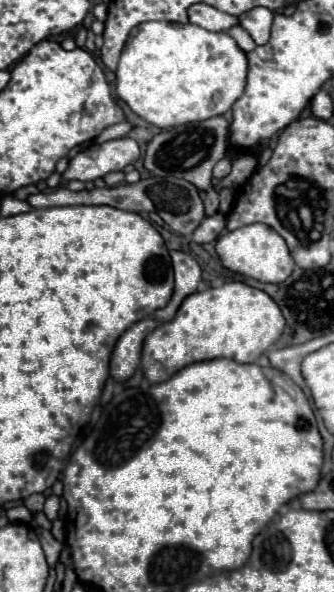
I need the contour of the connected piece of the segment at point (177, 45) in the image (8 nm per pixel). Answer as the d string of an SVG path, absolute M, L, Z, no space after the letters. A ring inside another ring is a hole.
M143 22L135 26L127 38L117 66L117 96L143 120L157 128L173 128L189 122L207 120L231 110L245 90L247 56L227 32L209 32L193 24L177 22Z

